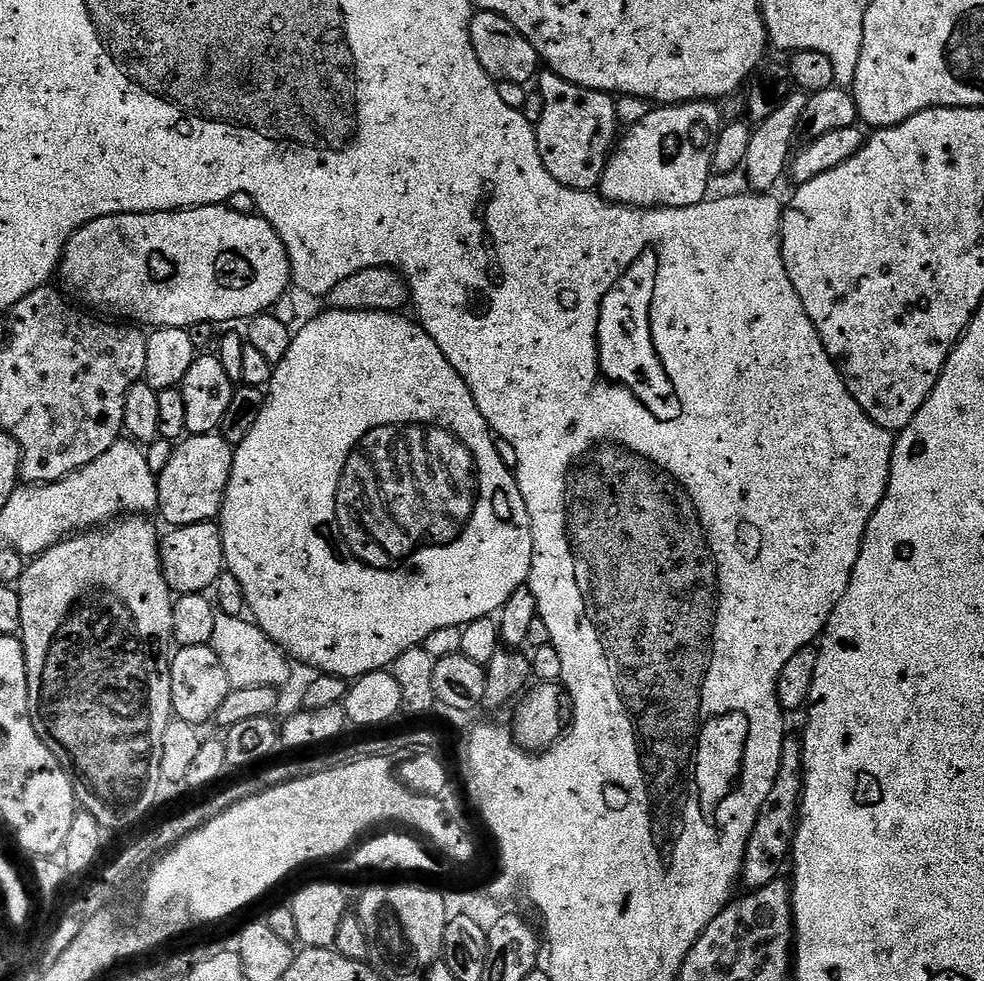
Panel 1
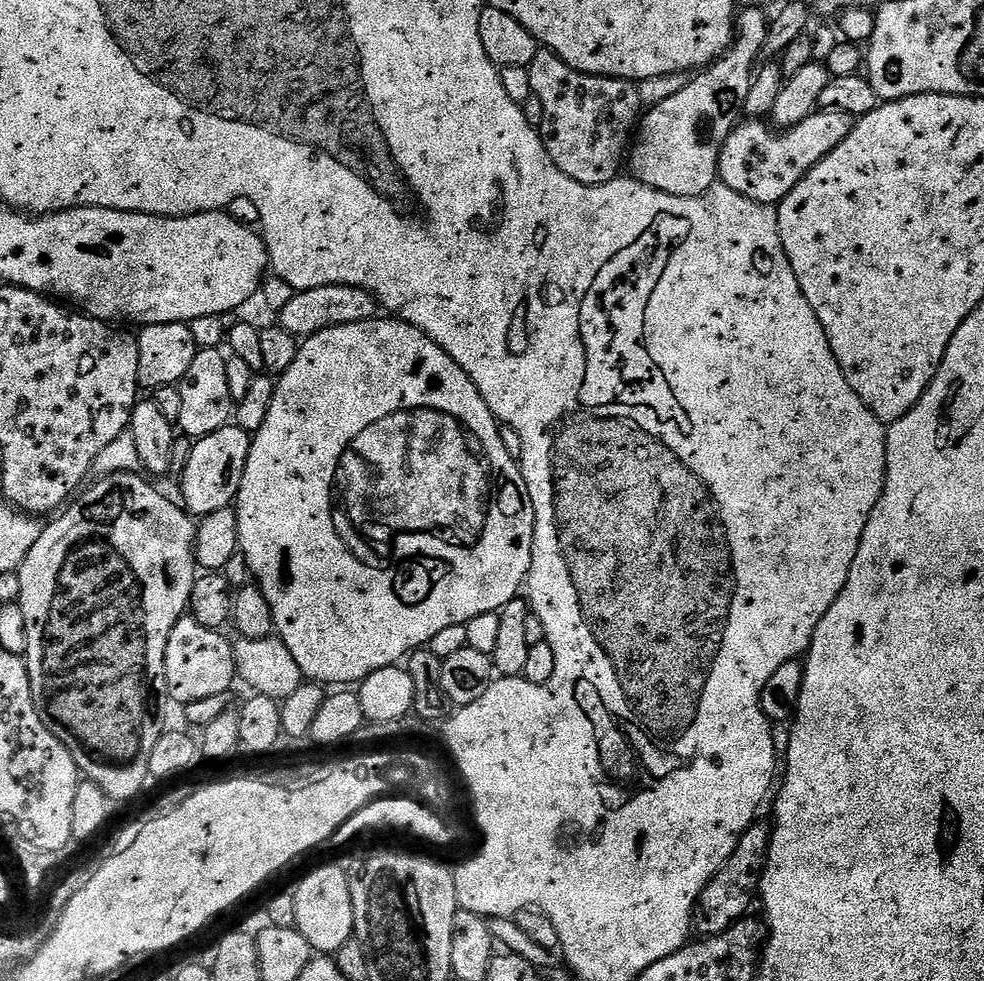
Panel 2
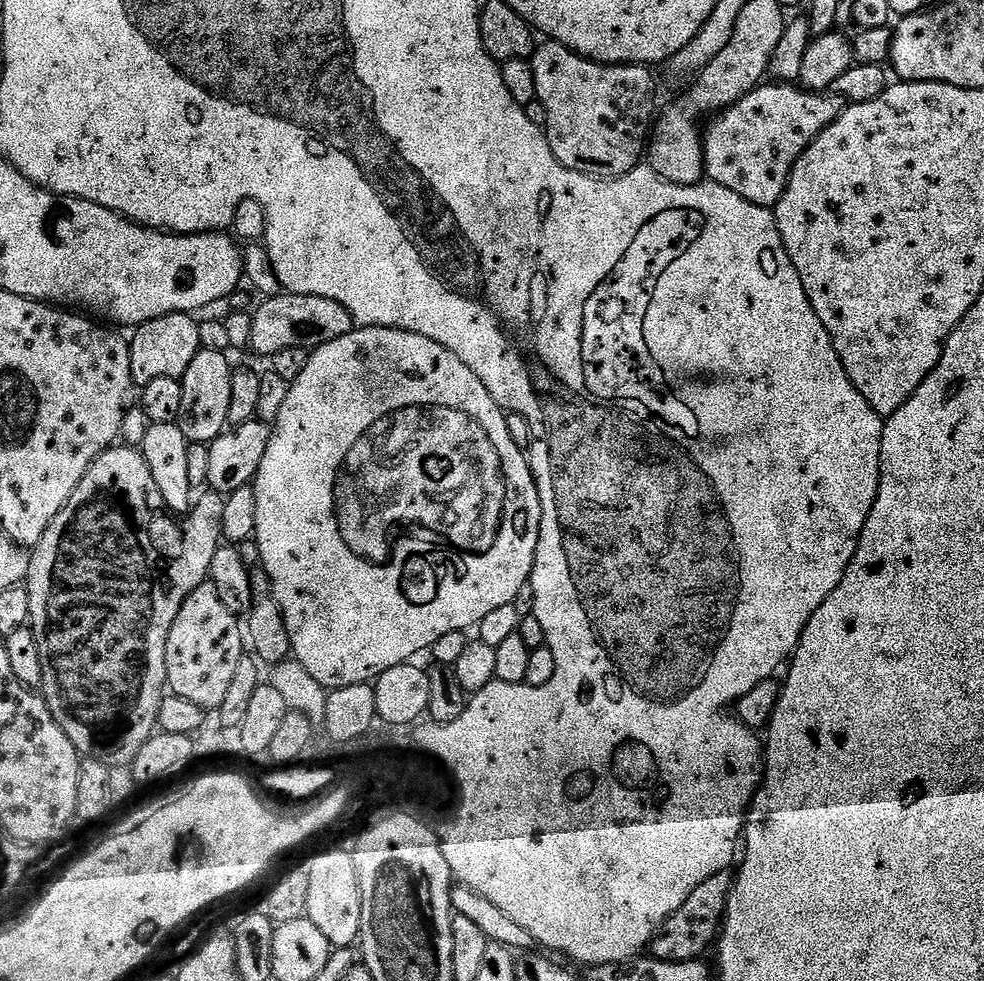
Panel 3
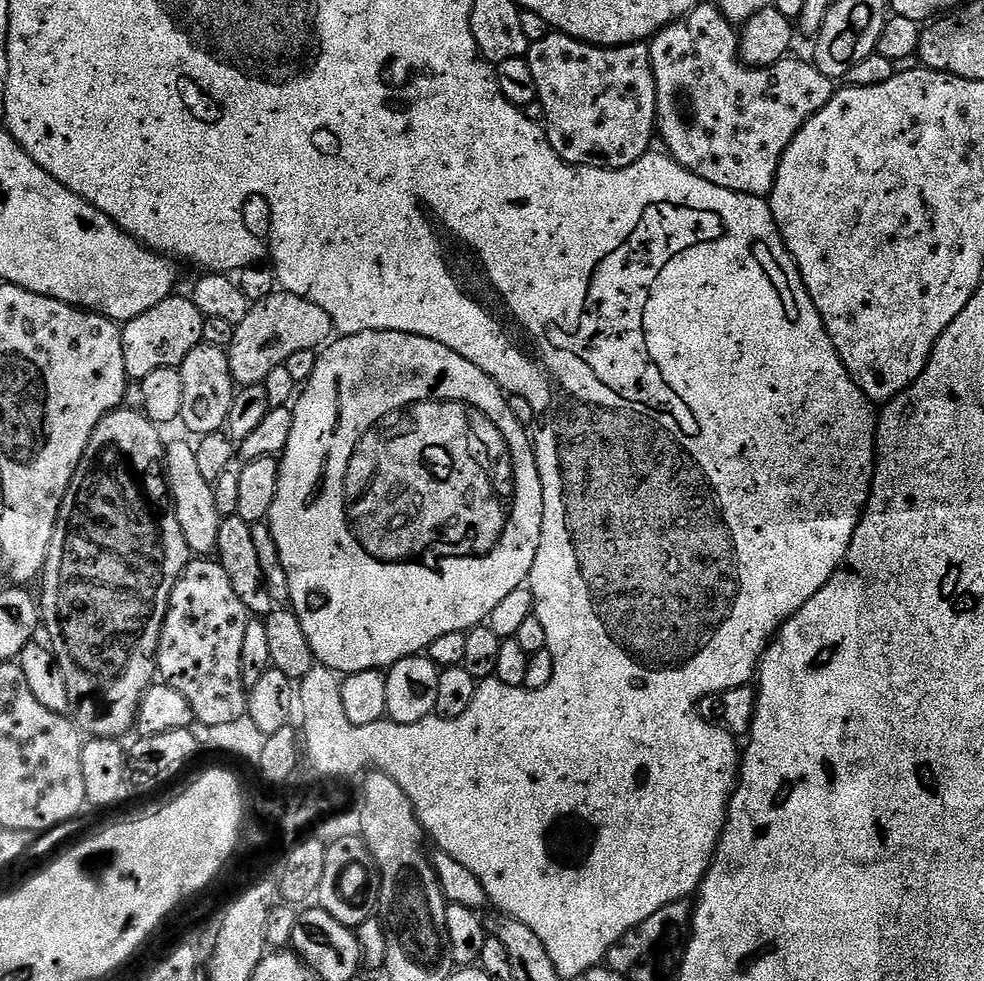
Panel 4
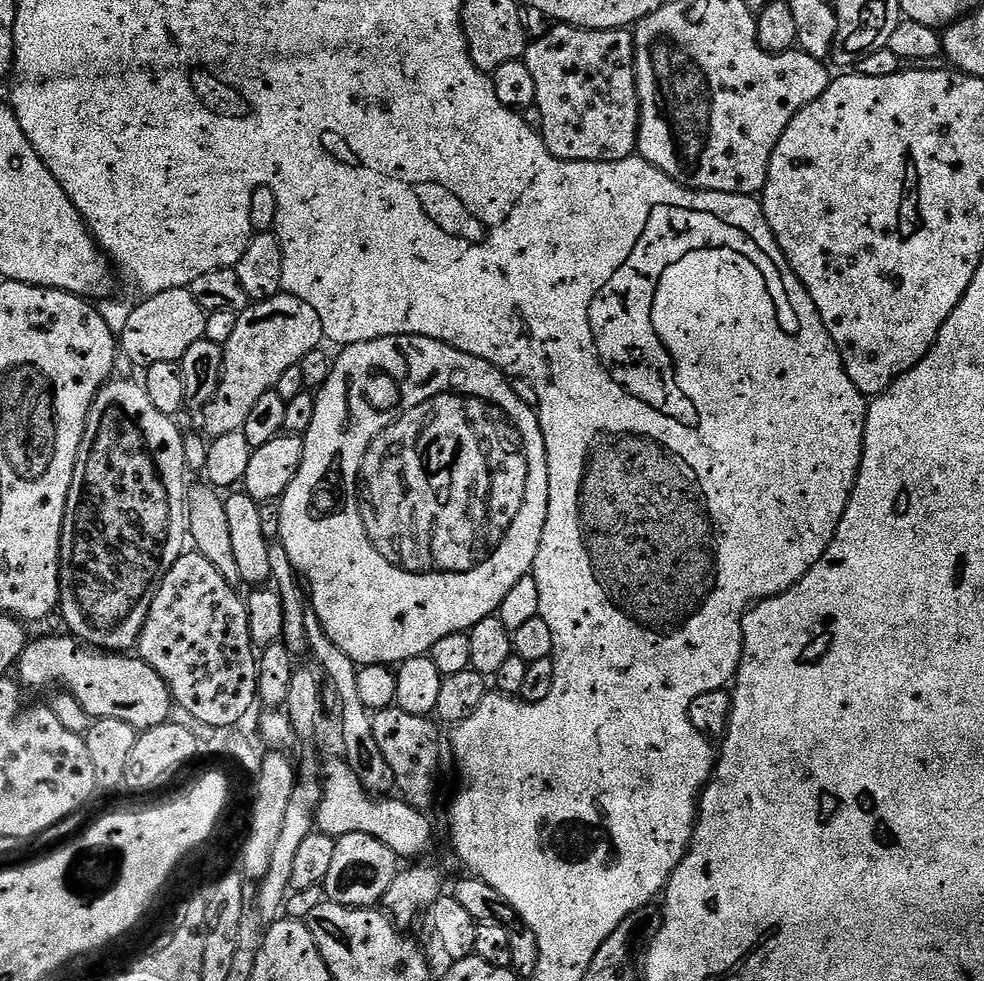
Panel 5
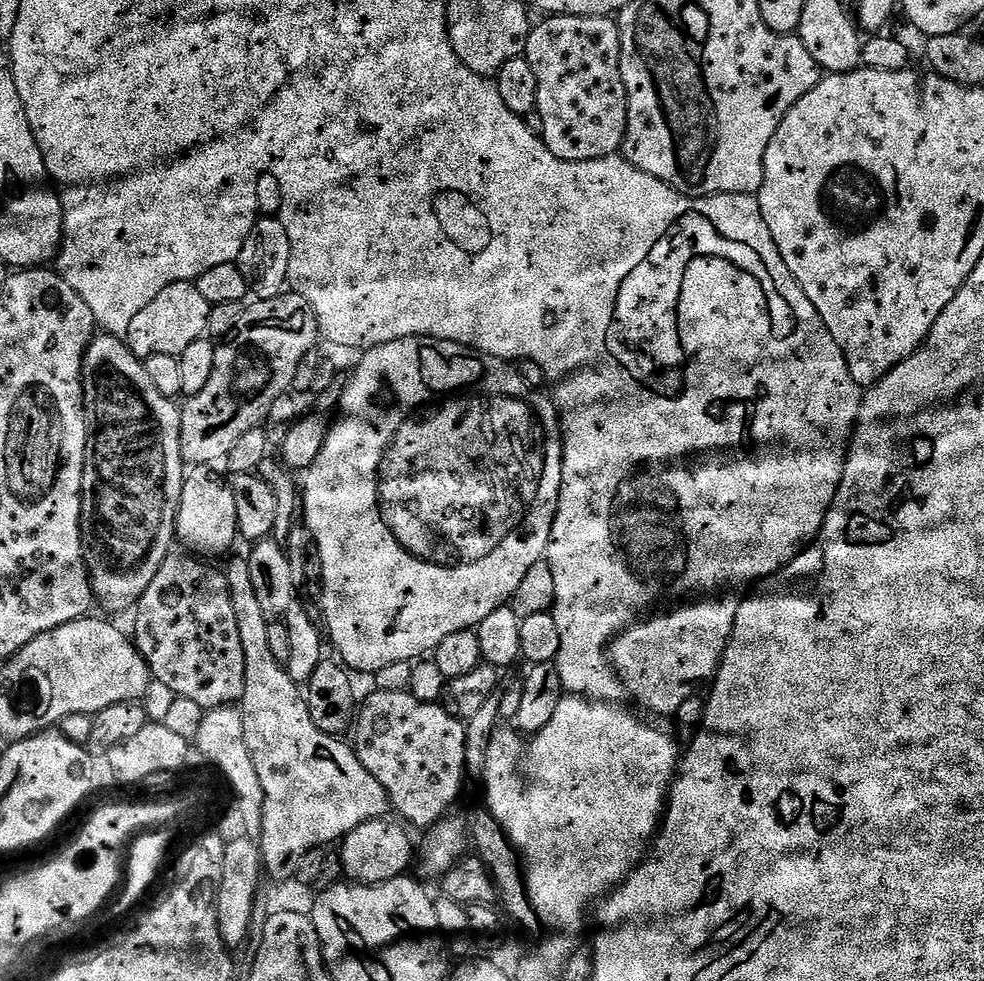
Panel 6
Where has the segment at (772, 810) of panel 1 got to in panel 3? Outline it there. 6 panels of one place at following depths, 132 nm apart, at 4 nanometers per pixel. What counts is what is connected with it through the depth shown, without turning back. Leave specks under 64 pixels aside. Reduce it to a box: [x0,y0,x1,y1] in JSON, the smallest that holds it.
[651,871,734,962]

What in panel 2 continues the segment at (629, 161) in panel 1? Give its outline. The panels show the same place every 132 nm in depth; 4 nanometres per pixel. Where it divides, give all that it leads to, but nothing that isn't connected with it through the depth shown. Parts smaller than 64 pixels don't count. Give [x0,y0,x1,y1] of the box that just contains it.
[630,8,770,196]

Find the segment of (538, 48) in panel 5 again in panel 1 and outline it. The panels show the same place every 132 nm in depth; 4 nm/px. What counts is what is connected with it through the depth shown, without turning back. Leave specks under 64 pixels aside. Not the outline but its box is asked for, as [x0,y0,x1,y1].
[534,70,618,192]

